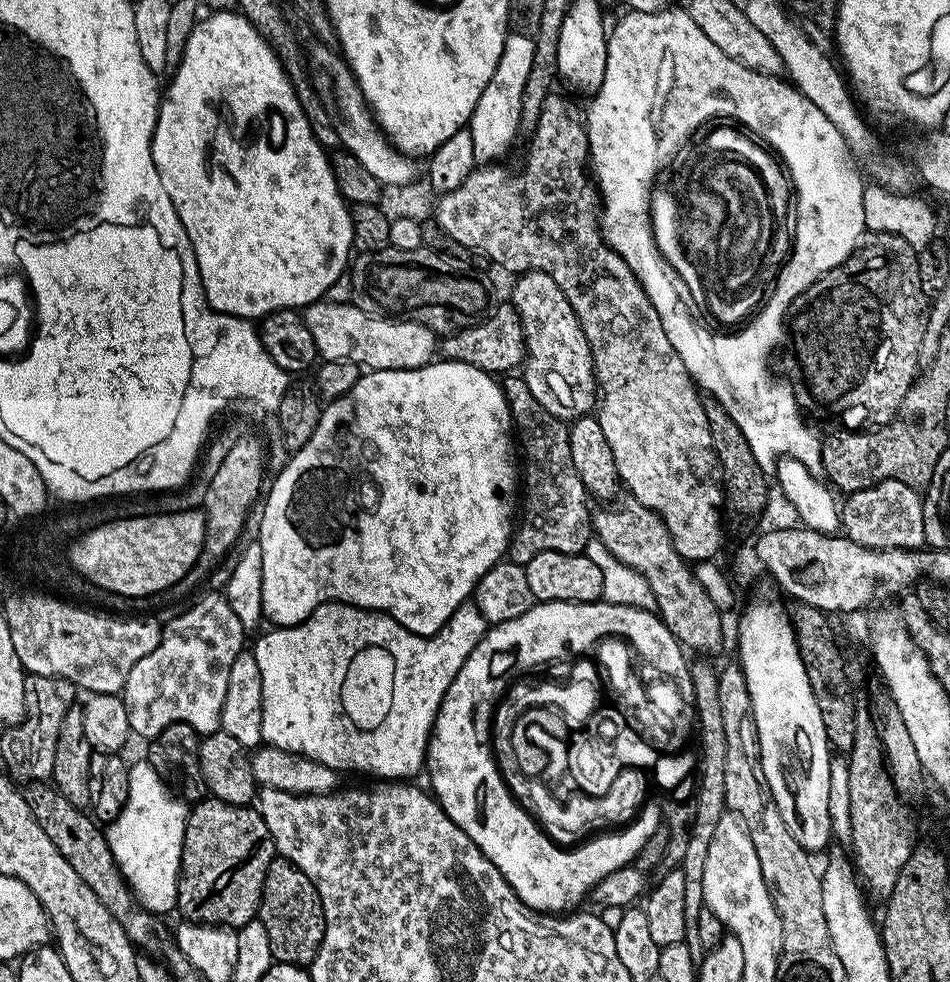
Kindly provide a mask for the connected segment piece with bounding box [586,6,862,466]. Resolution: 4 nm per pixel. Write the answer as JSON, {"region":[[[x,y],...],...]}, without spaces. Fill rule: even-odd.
{"region":[[[669,6],[659,14],[629,11],[624,15],[628,16],[622,17],[620,24],[611,25],[604,84],[591,97],[592,105],[586,108],[588,159],[594,183],[602,193],[602,231],[605,241],[611,243],[622,262],[626,262],[641,280],[646,294],[652,297],[654,310],[660,312],[662,326],[668,329],[670,342],[675,344],[678,354],[690,369],[692,379],[705,393],[715,394],[726,414],[730,414],[734,422],[740,424],[742,434],[746,434],[750,450],[760,465],[771,465],[777,458],[806,458],[806,465],[819,465],[821,441],[812,440],[811,430],[804,425],[805,417],[796,416],[796,396],[790,391],[789,385],[772,384],[772,372],[764,368],[764,360],[771,358],[772,344],[779,340],[781,343],[782,321],[788,315],[789,304],[794,302],[796,296],[802,295],[821,274],[834,270],[846,256],[852,255],[857,247],[862,224],[861,169],[852,168],[854,157],[846,150],[842,134],[838,134],[834,122],[830,122],[826,114],[822,114],[818,106],[810,102],[810,98],[803,96],[796,87],[789,86],[785,79],[753,72],[734,62],[734,58],[725,56],[722,50],[714,46],[714,42],[706,38],[706,34],[698,30],[698,22],[694,22],[694,18],[690,18],[683,7]],[[718,114],[730,114],[731,119],[743,127],[753,129],[778,154],[779,159],[786,162],[786,171],[789,177],[794,178],[794,247],[790,259],[781,268],[778,283],[764,301],[762,310],[756,313],[751,323],[741,327],[738,334],[710,334],[699,319],[692,320],[691,314],[684,312],[685,297],[676,296],[677,281],[670,278],[670,269],[662,262],[652,238],[652,175],[659,170],[660,160],[666,159],[668,152],[674,151],[676,144],[682,143],[684,136],[691,134],[692,128],[694,132],[701,127],[702,122],[717,119]]]}

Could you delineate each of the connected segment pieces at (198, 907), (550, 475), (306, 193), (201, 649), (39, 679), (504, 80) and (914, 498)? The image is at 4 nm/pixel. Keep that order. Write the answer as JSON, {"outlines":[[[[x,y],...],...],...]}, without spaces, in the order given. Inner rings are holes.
{"outlines":[[[[205,798],[191,805],[180,859],[176,908],[185,921],[244,928],[257,919],[266,870],[278,853],[266,822],[255,807]]],[[[508,374],[502,387],[508,409],[512,415],[512,427],[518,448],[524,451],[522,464],[522,500],[524,513],[519,513],[506,553],[513,564],[528,564],[534,554],[543,552],[583,553],[594,536],[593,513],[588,512],[590,497],[578,470],[574,470],[574,458],[570,458],[569,425],[550,414],[545,406],[530,394],[523,375]]],[[[216,10],[208,15],[212,16],[205,15],[190,34],[184,56],[179,64],[175,65],[173,72],[176,73],[173,74],[168,88],[166,84],[166,91],[160,102],[160,113],[156,116],[156,129],[152,135],[152,157],[158,170],[158,178],[162,178],[162,186],[166,194],[170,194],[170,202],[174,202],[174,210],[190,238],[190,246],[194,246],[194,258],[198,262],[200,281],[209,306],[215,312],[224,312],[228,316],[239,316],[241,320],[256,322],[271,312],[280,312],[284,308],[303,310],[327,297],[330,286],[334,286],[338,277],[345,275],[354,252],[352,214],[336,185],[329,153],[316,141],[316,135],[312,132],[310,122],[304,117],[288,72],[275,50],[268,45],[268,40],[262,38],[262,34],[258,34],[256,27],[239,11]],[[268,112],[284,112],[284,129],[272,136],[276,144],[272,144],[268,137]]],[[[220,594],[219,596],[202,597],[193,608],[186,609],[181,616],[174,617],[169,624],[165,623],[160,633],[158,646],[154,646],[154,650],[150,650],[150,654],[146,654],[146,658],[142,658],[142,662],[135,664],[134,670],[130,670],[130,674],[126,678],[122,689],[122,699],[128,711],[128,721],[130,722],[132,730],[137,731],[138,734],[146,735],[149,738],[158,736],[162,732],[167,732],[173,726],[180,726],[176,724],[189,724],[194,731],[200,732],[199,734],[221,731],[220,719],[222,718],[222,702],[226,702],[226,686],[230,686],[230,668],[234,666],[234,658],[238,658],[238,654],[245,651],[246,644],[244,644],[244,637],[246,637],[246,631],[242,622],[240,622],[238,616],[234,614],[230,602]]],[[[28,674],[24,677],[24,693],[26,694],[24,719],[15,726],[3,729],[4,760],[8,763],[6,771],[9,777],[17,781],[44,782],[51,777],[54,770],[54,750],[58,750],[58,730],[62,730],[62,718],[66,718],[66,710],[70,710],[77,703],[78,689],[63,676]]],[[[517,32],[505,35],[502,54],[498,58],[498,66],[486,82],[486,90],[478,98],[472,111],[472,118],[467,125],[469,134],[474,138],[474,158],[477,165],[488,166],[499,156],[508,152],[516,132],[521,131],[520,111],[522,110],[522,94],[526,90],[526,78],[530,78],[530,66],[534,66],[535,39]]],[[[883,480],[866,490],[849,492],[843,497],[840,508],[843,535],[858,546],[867,548],[903,548],[920,550],[924,542],[924,501],[917,489],[906,482]]]]}

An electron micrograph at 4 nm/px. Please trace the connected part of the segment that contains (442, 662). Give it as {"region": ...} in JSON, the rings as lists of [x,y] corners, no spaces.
{"region":[[[333,602],[318,606],[303,622],[293,628],[273,627],[273,632],[260,636],[256,645],[251,649],[258,662],[258,674],[262,674],[262,741],[273,748],[281,748],[299,756],[310,758],[319,764],[325,764],[337,770],[343,768],[357,768],[360,772],[369,772],[384,782],[400,782],[405,778],[412,778],[416,771],[425,767],[428,758],[428,737],[432,734],[432,727],[440,709],[442,698],[446,690],[450,690],[450,682],[462,670],[462,662],[470,658],[470,650],[478,646],[478,642],[488,631],[490,625],[475,603],[463,604],[446,622],[446,626],[433,636],[419,636],[406,630],[393,616],[385,616],[383,612],[374,612],[366,608],[355,608],[353,604]]]}

